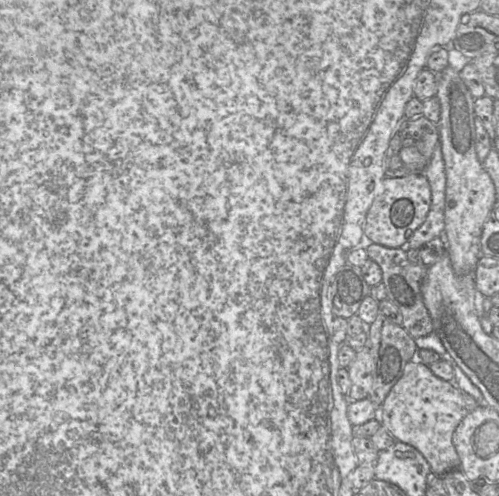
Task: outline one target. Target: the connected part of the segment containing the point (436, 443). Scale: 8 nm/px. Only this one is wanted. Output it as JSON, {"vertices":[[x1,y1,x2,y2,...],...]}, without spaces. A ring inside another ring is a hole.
{"vertices":[[412,360,379,407,377,419,396,441,420,451,430,464,431,471,442,477,460,468,460,458,452,438,467,413,462,392,454,382,437,377,428,365]]}

